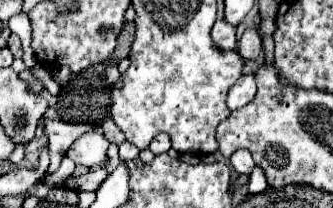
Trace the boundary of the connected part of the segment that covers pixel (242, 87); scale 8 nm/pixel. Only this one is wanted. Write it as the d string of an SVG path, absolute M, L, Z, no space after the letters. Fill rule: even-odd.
M242 75L228 91L228 101L226 105L230 107L230 111L240 109L244 105L248 105L256 95L256 79L254 75Z

